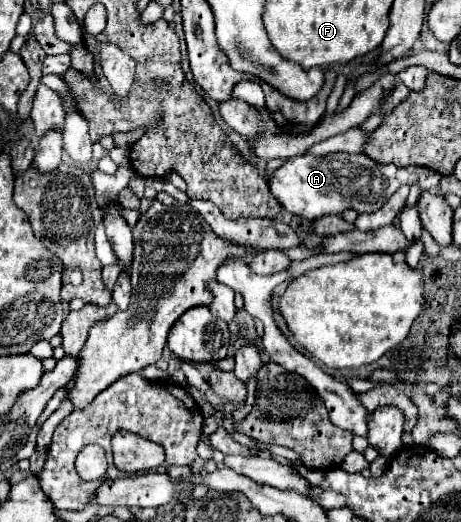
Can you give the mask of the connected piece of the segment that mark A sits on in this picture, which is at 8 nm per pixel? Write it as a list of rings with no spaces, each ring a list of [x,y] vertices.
[[[330,153],[326,157],[298,155],[288,159],[280,169],[270,177],[270,191],[276,195],[280,205],[304,219],[320,219],[324,215],[340,215],[346,209],[356,209],[358,213],[378,211],[400,185],[418,183],[422,191],[443,194],[440,188],[440,173],[428,167],[396,167],[392,163],[376,163],[368,155],[358,153]]]

